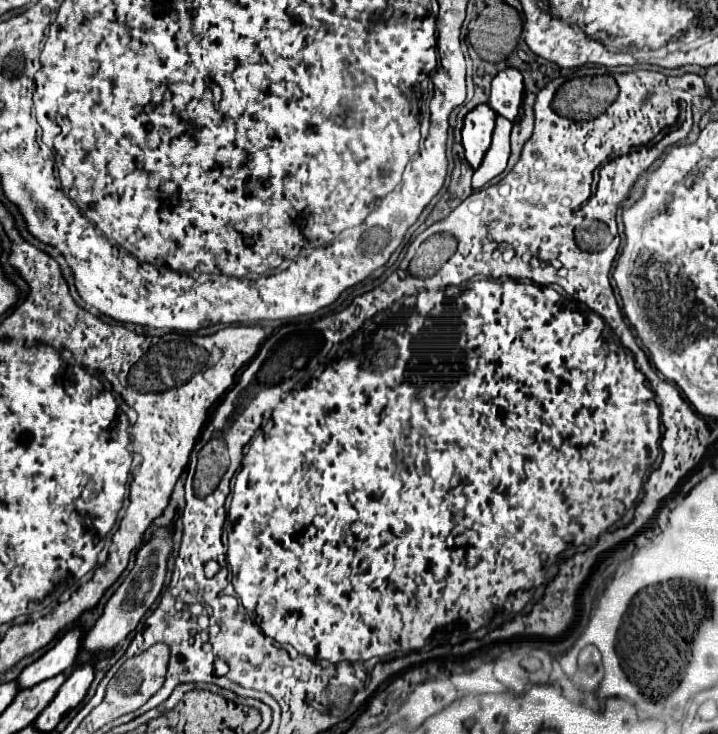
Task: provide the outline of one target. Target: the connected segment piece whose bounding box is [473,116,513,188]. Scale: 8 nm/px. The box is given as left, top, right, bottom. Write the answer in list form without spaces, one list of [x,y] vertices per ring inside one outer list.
[[[497,116],[497,124],[493,130],[493,142],[491,148],[487,150],[481,166],[473,174],[473,188],[483,188],[487,182],[491,182],[495,176],[499,176],[509,158],[509,134],[511,134],[511,120]]]

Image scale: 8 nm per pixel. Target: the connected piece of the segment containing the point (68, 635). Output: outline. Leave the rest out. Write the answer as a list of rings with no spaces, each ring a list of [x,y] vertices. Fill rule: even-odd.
[[[71,628],[67,630],[61,640],[49,648],[41,658],[37,658],[31,666],[27,666],[21,674],[19,674],[19,684],[21,688],[33,686],[41,680],[47,680],[47,676],[55,676],[59,672],[65,672],[67,668],[71,668],[75,664],[75,658],[81,650],[81,642],[83,642],[83,630],[81,628]]]

